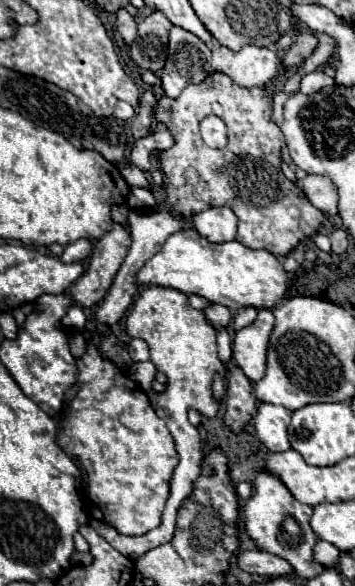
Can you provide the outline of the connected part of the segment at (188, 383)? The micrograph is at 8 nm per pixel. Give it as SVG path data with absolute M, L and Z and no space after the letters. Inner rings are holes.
M149 286L141 292L141 296L135 300L133 308L129 310L127 316L127 334L131 338L141 338L147 342L151 350L151 362L159 372L167 376L167 384L163 392L153 392L149 390L149 402L157 416L167 422L167 430L171 432L175 440L175 448L179 452L179 464L173 472L171 480L171 494L163 510L163 520L157 530L151 530L143 536L123 536L119 534L113 526L99 522L95 518L89 518L89 524L123 556L137 560L145 552L169 542L173 538L175 530L175 518L181 502L189 498L193 490L193 482L199 476L199 466L201 466L201 438L195 426L189 424L187 420L187 410L197 408L203 416L215 416L219 410L219 402L211 398L211 380L215 372L225 372L225 364L221 364L217 356L217 342L215 342L215 328L205 320L201 310L195 310L189 306L187 296L179 290L173 288L163 288L163 286Z

